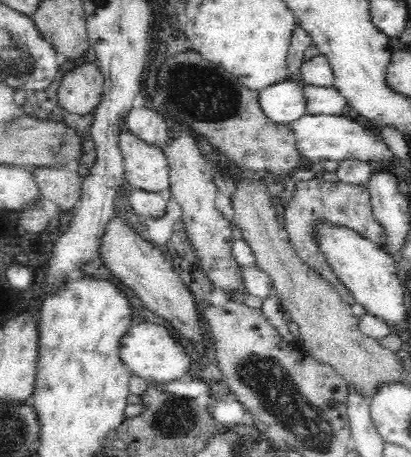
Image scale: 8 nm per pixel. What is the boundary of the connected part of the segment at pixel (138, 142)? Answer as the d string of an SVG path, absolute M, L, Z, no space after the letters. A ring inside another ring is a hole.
M125 131L119 135L119 145L123 154L124 179L131 187L151 193L170 189L169 160L159 146Z

